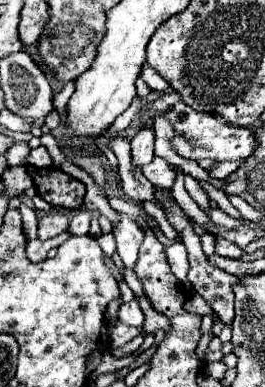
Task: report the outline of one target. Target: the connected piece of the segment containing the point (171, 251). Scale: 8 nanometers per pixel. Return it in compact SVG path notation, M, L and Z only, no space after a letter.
M176 241L176 243L170 243L166 247L166 257L168 257L168 263L174 271L174 275L186 283L188 281L188 253L186 253L186 247L184 243Z

